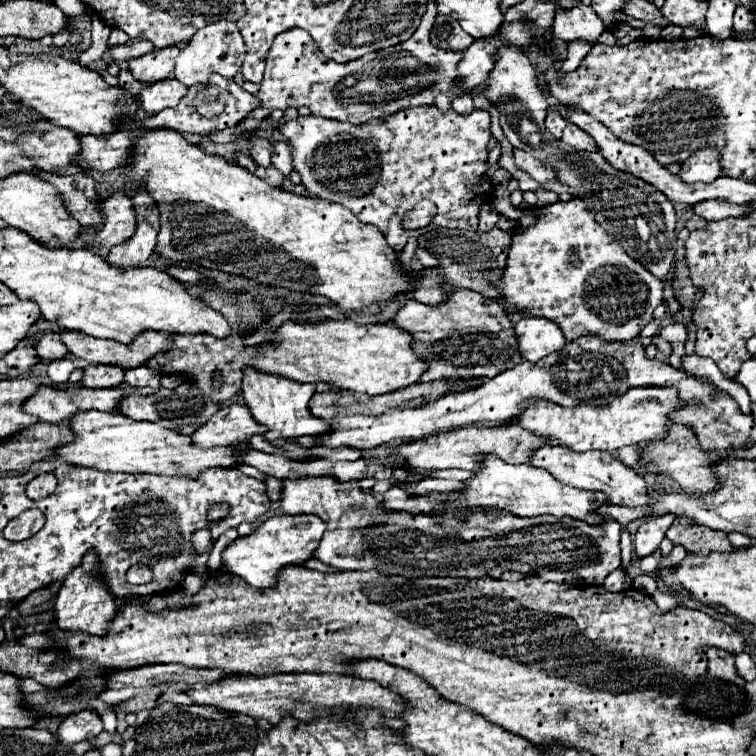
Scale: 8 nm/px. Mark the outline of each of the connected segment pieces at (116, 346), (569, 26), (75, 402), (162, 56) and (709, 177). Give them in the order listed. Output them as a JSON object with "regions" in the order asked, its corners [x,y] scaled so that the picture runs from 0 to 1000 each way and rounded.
{"regions":[[[[81,437],[81,450],[91,460],[91,466],[118,481],[149,481],[160,487],[181,487],[192,481],[202,468],[226,460],[226,447],[216,439],[194,437],[173,452],[173,458],[163,458],[163,452],[147,452],[134,447],[120,447],[102,437]]],[[[769,3],[755,13],[739,13],[731,29],[731,45],[747,56],[787,56],[798,45],[798,40],[798,26],[792,26],[782,8],[774,8]]],[[[52,511],[52,516],[30,532],[30,545],[44,548],[52,558],[86,558],[99,545],[110,542],[155,542],[155,534],[163,524],[171,521],[171,511],[155,511],[142,516],[120,516],[120,513],[70,513],[70,511]]],[[[224,61],[224,63],[213,63],[213,66],[202,66],[200,71],[184,74],[171,79],[171,93],[173,98],[184,106],[184,108],[210,108],[218,106],[231,87],[231,77],[237,71],[234,61]]],[[[943,196],[919,201],[909,214],[901,217],[898,235],[909,243],[917,241],[943,241],[948,235],[954,220],[951,220],[951,201]]]]}

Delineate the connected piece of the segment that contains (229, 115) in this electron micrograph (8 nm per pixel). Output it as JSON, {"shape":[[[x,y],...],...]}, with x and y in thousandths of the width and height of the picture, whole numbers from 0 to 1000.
{"shape":[[[279,98],[274,114],[253,114],[247,119],[247,127],[231,143],[221,143],[205,153],[192,156],[189,169],[194,169],[194,172],[226,169],[226,172],[234,172],[239,177],[253,175],[253,177],[274,180],[282,172],[306,169],[306,167],[316,164],[340,140],[343,140],[343,132],[335,124],[324,122],[308,103],[295,103],[292,98]]]}

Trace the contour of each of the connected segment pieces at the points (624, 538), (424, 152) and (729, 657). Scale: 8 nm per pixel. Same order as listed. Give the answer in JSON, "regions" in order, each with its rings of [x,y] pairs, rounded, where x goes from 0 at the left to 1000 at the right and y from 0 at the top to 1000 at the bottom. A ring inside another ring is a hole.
{"regions":[[[[824,701],[824,706],[821,706],[821,728],[824,728],[824,751],[835,743],[835,738],[837,738],[837,714],[835,714],[835,706],[832,706],[832,701]]],[[[575,138],[552,140],[517,151],[517,156],[499,156],[478,167],[435,159],[425,153],[393,153],[372,167],[372,175],[388,190],[388,222],[398,230],[401,246],[419,262],[446,267],[462,275],[478,294],[499,299],[512,323],[522,331],[533,331],[542,312],[557,312],[578,299],[631,304],[631,286],[639,267],[652,262],[652,243],[644,233],[644,188],[649,183],[647,148],[628,143],[620,151],[604,151],[599,143],[583,148]],[[573,262],[578,286],[557,304],[536,304],[530,299],[533,286],[544,280],[557,265]]],[[[935,857],[933,865],[938,870],[938,892],[940,894],[956,897],[956,899],[967,899],[967,902],[975,902],[975,905],[983,905],[983,897],[975,894],[970,865],[964,865],[959,860],[951,860],[951,857]]]]}

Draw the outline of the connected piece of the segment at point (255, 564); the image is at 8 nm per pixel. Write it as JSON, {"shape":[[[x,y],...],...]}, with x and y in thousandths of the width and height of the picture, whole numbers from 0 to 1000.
{"shape":[[[414,680],[361,683],[361,685],[351,688],[343,698],[337,698],[332,706],[316,709],[313,714],[308,714],[295,728],[292,754],[316,762],[329,775],[337,775],[337,778],[364,775],[364,762],[366,762],[369,751],[374,751],[380,746],[396,749],[406,738],[411,738],[411,733],[419,725],[427,704],[430,704],[430,690]]]}

